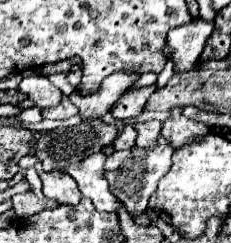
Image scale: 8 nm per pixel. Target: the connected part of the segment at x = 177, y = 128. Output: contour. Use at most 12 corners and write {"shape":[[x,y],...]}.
{"shape":[[174,108],[161,135],[174,149],[196,136],[206,136],[208,126],[194,122]]}

